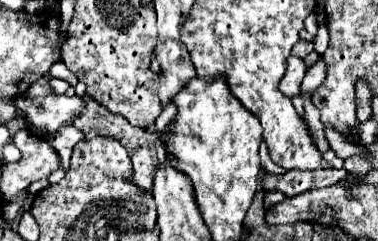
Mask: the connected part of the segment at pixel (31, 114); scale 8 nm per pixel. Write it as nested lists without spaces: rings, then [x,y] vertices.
[[[52,94],[52,96],[22,96],[16,100],[18,108],[26,112],[26,124],[38,136],[52,136],[58,128],[72,124],[80,114],[84,102],[80,96],[68,98]]]

